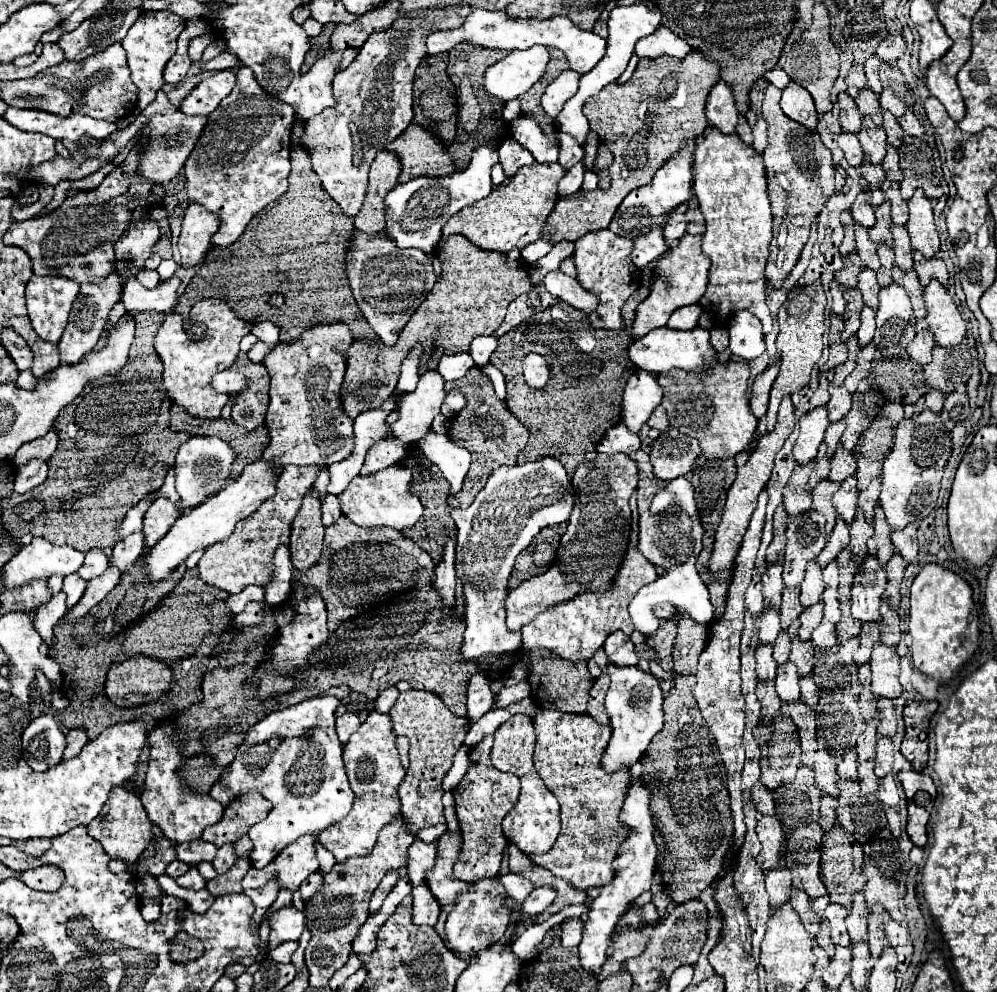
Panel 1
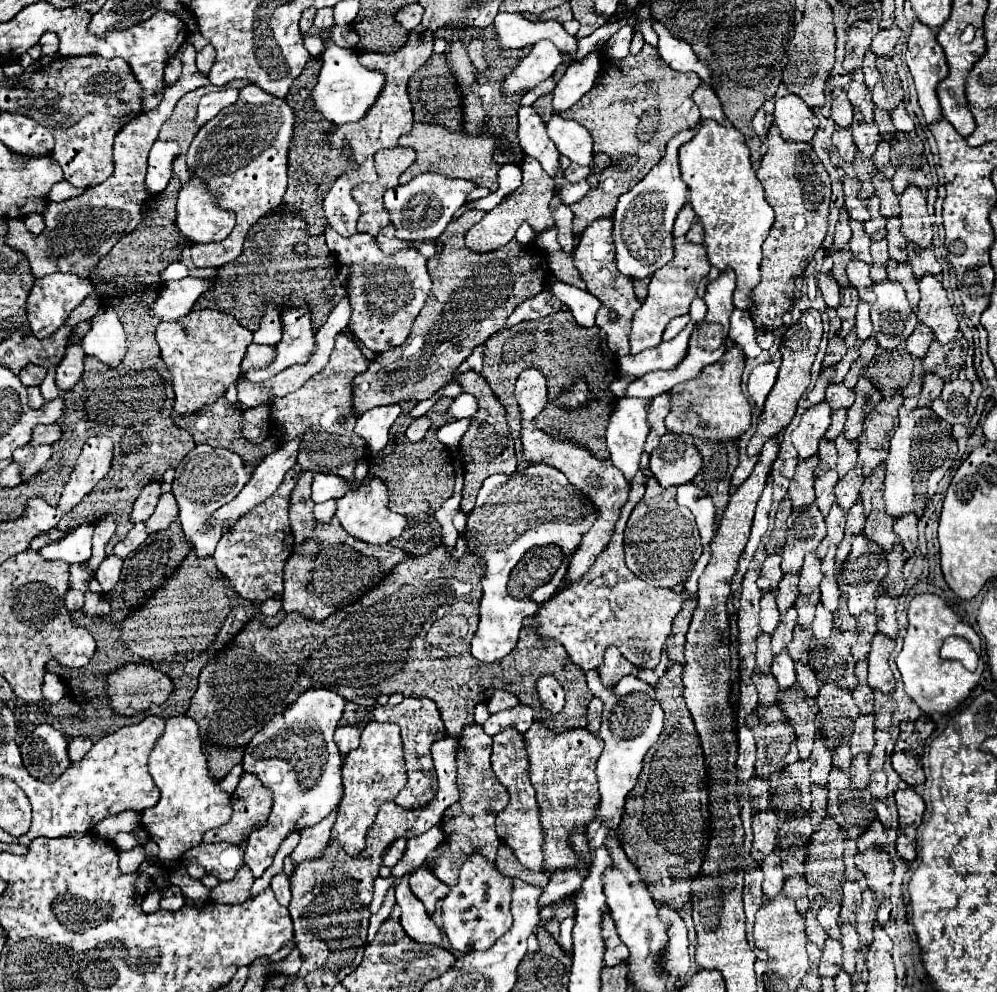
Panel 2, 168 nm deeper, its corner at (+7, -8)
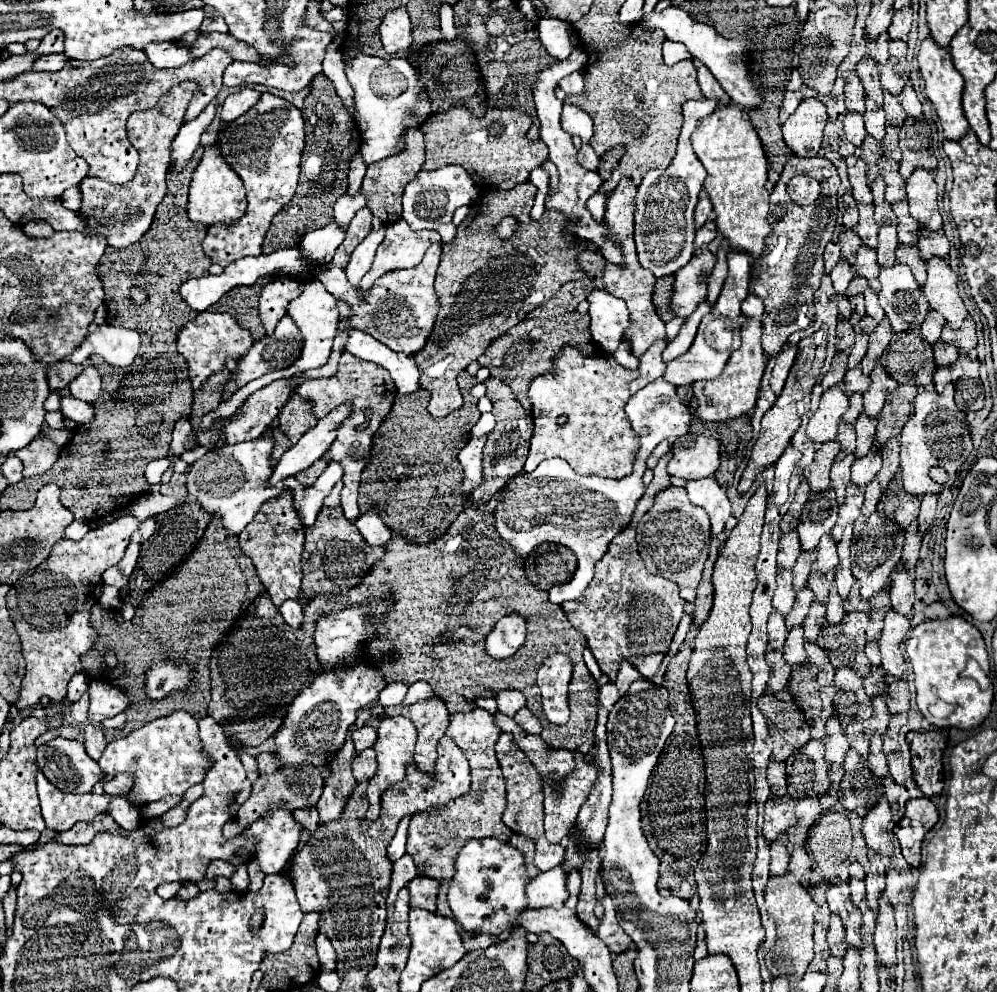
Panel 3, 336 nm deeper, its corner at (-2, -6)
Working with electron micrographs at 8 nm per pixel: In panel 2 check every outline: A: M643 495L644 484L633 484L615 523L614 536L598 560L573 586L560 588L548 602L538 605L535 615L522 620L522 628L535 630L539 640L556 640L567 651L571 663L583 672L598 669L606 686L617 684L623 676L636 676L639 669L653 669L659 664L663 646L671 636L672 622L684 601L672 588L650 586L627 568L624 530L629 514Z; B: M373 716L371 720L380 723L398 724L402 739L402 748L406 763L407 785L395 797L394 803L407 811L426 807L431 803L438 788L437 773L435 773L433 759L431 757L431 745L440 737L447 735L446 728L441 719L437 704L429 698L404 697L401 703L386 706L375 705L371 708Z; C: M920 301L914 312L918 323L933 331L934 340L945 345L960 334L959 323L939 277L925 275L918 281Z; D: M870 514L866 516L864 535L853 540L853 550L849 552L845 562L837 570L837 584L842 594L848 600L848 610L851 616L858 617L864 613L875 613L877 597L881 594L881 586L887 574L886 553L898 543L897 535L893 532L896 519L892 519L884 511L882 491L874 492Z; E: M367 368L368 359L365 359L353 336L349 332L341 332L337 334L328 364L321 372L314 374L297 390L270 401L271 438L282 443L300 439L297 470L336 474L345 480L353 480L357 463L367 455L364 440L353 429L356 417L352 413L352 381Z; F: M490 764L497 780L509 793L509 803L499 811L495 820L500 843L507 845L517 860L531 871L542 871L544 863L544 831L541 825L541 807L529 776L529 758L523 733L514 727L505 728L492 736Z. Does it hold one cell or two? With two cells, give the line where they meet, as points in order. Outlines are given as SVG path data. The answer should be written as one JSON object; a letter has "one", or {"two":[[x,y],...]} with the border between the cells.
{"A":{"two":[[597,668],[601,665],[604,650],[609,645],[614,645],[639,668]]},"B":"one","C":"one","D":{"two":[[864,535],[868,540],[879,545],[886,552]]},"E":"one","F":"one"}

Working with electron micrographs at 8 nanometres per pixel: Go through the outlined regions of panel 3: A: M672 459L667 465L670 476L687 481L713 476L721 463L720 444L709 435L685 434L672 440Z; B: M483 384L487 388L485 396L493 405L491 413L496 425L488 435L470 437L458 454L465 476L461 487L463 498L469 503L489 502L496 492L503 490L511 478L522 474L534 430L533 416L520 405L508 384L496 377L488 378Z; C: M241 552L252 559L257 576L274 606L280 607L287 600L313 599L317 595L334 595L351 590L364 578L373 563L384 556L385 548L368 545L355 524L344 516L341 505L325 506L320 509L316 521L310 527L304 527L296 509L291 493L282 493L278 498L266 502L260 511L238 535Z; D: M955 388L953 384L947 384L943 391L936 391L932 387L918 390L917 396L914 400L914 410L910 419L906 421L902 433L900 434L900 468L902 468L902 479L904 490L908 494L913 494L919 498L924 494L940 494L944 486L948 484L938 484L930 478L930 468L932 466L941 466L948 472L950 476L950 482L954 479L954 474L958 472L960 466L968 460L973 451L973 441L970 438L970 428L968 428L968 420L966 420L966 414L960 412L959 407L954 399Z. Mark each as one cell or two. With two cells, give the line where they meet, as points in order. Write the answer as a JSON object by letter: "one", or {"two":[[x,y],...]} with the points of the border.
{"A":"one","B":{"two":[[487,435],[482,449],[481,481],[468,494],[468,501]]},"C":{"two":[[305,527],[301,563],[299,599]]},"D":"one"}

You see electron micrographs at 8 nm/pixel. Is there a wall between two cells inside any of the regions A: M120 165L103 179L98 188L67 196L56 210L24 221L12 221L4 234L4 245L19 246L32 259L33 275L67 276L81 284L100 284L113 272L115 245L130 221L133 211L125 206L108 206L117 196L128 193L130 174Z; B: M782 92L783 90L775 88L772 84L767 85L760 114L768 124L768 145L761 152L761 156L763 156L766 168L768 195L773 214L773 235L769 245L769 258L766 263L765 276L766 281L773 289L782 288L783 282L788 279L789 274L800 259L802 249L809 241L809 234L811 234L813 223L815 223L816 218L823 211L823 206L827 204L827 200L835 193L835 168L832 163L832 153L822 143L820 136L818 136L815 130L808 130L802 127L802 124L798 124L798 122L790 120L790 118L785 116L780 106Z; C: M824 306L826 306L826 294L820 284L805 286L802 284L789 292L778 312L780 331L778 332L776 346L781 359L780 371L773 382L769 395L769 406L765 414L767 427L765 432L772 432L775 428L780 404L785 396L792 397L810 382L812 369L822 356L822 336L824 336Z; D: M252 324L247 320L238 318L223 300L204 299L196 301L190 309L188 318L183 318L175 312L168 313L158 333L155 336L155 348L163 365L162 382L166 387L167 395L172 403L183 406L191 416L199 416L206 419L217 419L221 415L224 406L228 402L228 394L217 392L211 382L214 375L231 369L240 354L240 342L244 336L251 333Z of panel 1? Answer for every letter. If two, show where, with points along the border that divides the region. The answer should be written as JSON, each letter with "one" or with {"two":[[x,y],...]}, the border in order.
{"A":"one","B":"one","C":"one","D":"one"}

